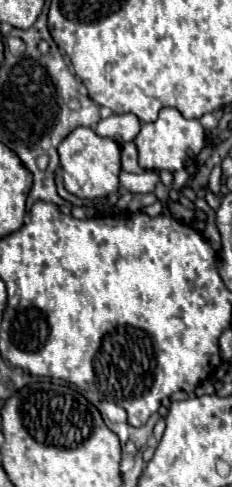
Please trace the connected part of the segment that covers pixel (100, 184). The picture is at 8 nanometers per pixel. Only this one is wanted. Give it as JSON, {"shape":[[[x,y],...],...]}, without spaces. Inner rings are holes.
{"shape":[[[78,127],[72,131],[58,147],[60,169],[64,177],[64,187],[80,199],[104,199],[118,191],[120,175],[120,145],[112,139],[98,137],[88,127]]]}

